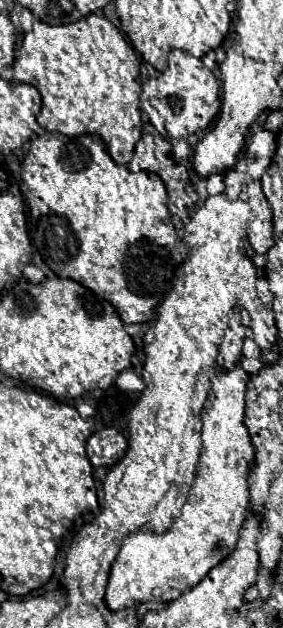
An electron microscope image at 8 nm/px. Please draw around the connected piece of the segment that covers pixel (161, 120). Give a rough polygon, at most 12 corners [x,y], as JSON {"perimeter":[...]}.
{"perimeter":[[189,52],[142,84],[142,121],[187,139],[219,113],[221,84]]}

